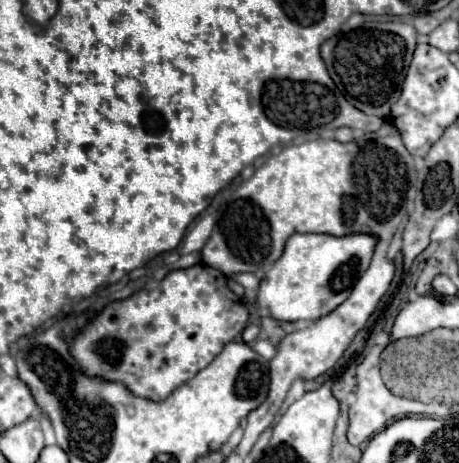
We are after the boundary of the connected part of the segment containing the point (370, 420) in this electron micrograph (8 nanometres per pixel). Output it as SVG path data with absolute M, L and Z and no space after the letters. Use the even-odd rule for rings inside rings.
M359 376L359 386L357 386L357 402L349 408L349 430L347 438L353 446L361 446L373 434L381 432L389 422L403 418L403 416L413 416L413 414L429 414L429 408L419 402L419 400L409 400L409 398L397 398L393 396L387 386L383 384L381 376Z

